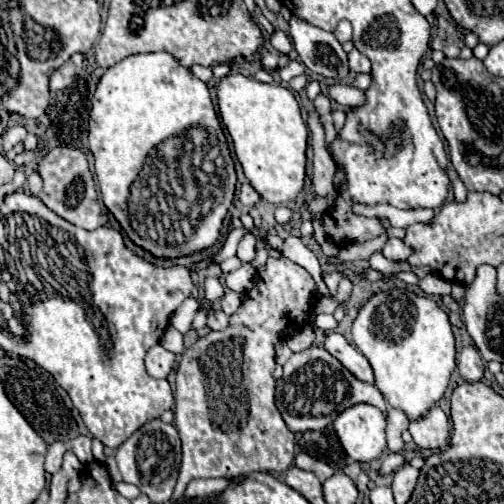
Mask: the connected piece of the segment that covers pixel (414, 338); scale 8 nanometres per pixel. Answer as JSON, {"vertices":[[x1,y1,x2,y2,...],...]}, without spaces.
{"vertices":[[406,287,378,291,358,311,352,339,372,365,376,389,410,419,422,417,444,395,456,367,456,347,448,315,434,299,420,297]]}

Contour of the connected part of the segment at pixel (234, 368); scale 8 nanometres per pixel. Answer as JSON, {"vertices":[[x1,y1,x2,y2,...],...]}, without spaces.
{"vertices":[[284,255,278,259,268,257,266,265,258,269,256,287,244,295,238,311,230,315,228,327,222,331,210,331,208,335,200,337,190,349,186,349,176,375,174,425,182,439,182,467,172,499,182,497,192,479,236,479,248,477,254,471,282,473,292,465,296,447,294,433,286,427,274,401,274,345,304,325,310,307,320,297,322,293,304,267,292,263]]}

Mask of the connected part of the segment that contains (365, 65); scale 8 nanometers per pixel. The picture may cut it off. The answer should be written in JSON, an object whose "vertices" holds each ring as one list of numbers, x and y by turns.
{"vertices":[[352,49,352,51,348,53,348,59,350,59,350,69,352,69,354,73,370,73,370,69,372,69,370,59,364,57,358,49]]}

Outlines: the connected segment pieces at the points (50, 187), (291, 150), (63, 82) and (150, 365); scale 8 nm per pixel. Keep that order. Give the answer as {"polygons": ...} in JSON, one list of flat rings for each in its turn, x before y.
{"polygons":[[[56,147,48,151,40,163,38,163,38,173,44,179,44,189,40,191,40,199,46,207,50,207,56,215,66,219,68,223,82,227,82,229,98,229,108,223,108,217,98,201,96,193,96,183,94,177,88,169,88,159,80,149,70,149,70,147]],[[230,73,218,85,218,109,250,185,262,199,274,205,294,201,304,189,308,147,308,127,294,93,276,83,268,85,240,73]],[[78,53,73,55,68,63,64,63,60,69,56,69,56,73,52,73,52,77,50,77,52,91,70,87,70,83,74,83,74,79,80,76,83,67,84,54]],[[154,345,148,351,148,355,146,355,144,361,146,361,146,369,148,369,148,373,152,377,164,379,164,377,168,377,168,373,172,371,172,367,176,363,176,355,170,353,170,351,166,351,162,345]]]}

